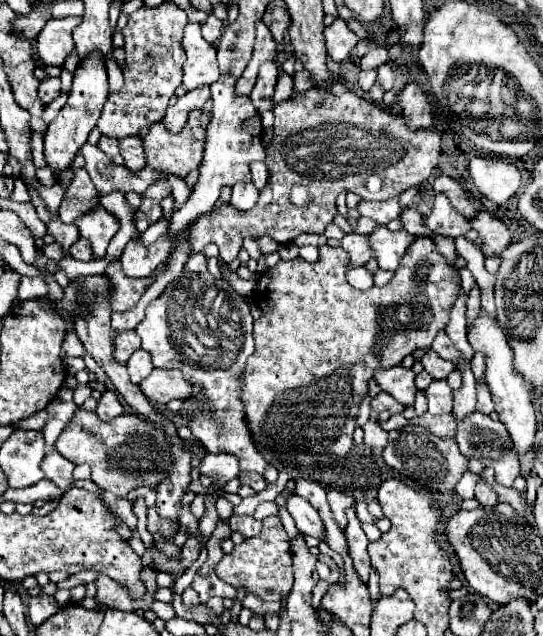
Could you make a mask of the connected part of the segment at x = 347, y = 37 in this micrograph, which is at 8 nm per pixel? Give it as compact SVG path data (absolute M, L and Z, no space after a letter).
M337 18L331 26L325 28L325 40L327 40L327 54L335 62L343 62L359 42L359 38L347 28L345 20L341 18Z

